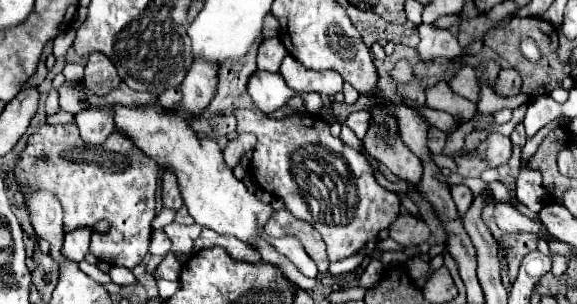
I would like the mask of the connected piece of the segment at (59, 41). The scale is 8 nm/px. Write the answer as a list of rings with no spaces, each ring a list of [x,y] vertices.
[[[67,29],[65,33],[61,33],[61,35],[55,39],[53,55],[55,55],[55,57],[63,57],[63,55],[67,53],[67,49],[73,45],[73,39],[75,39],[75,29]]]

